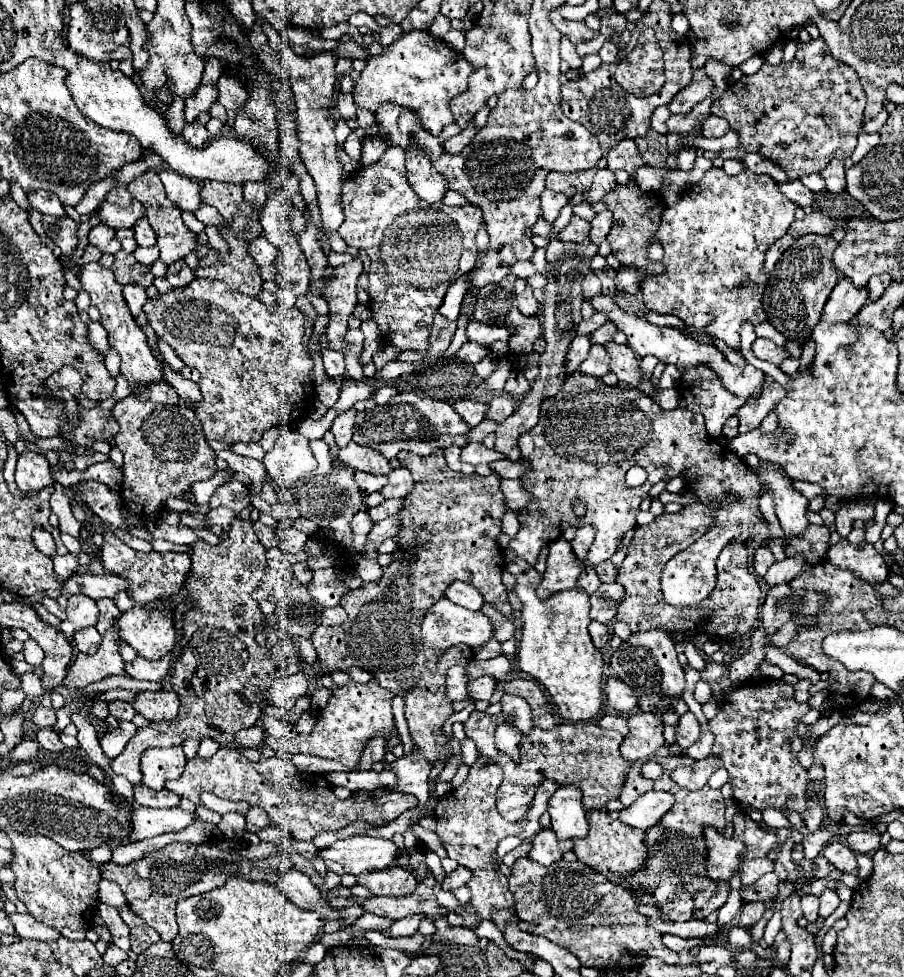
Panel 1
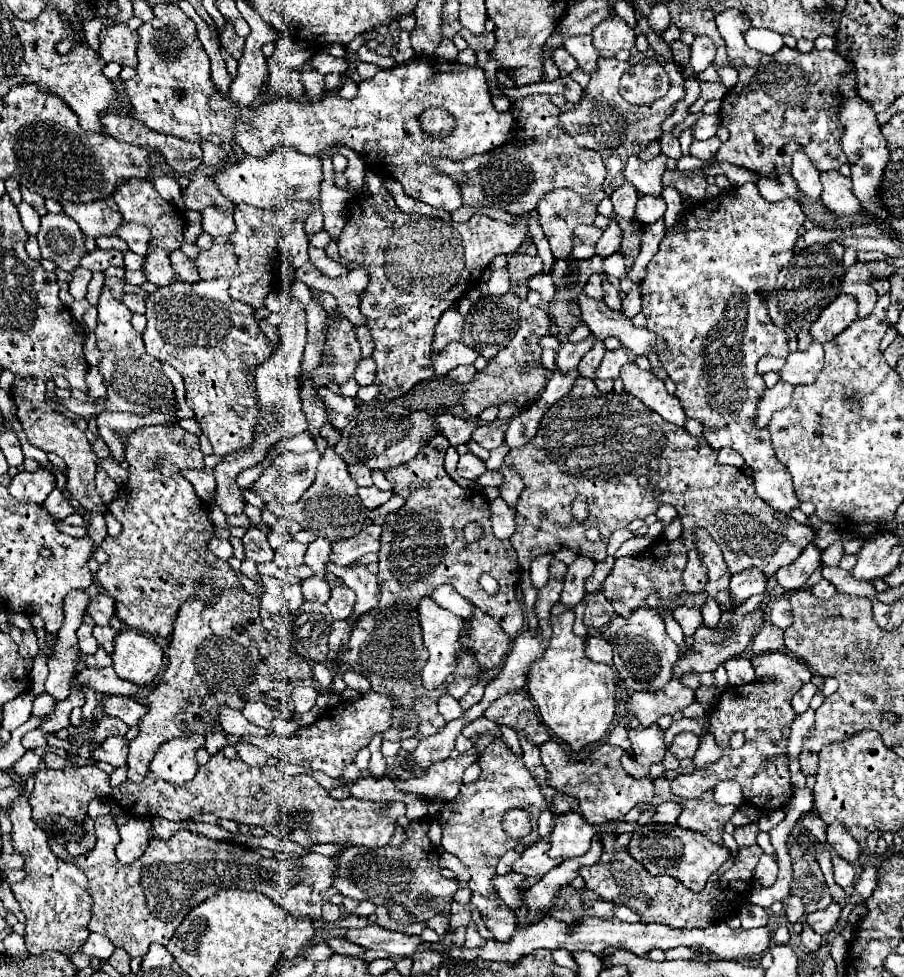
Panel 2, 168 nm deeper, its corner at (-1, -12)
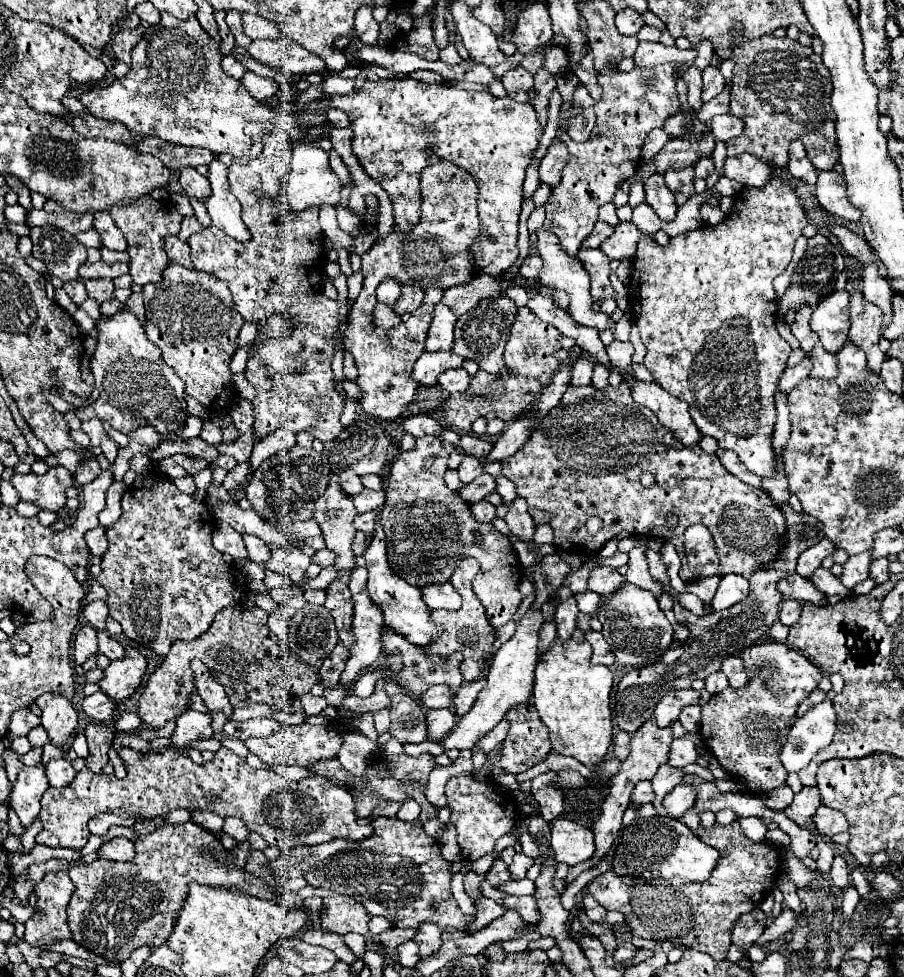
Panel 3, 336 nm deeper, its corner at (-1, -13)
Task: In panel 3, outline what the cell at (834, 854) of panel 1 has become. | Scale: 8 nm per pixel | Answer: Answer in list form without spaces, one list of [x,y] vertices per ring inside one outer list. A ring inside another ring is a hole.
[[[836,855],[834,857],[834,863],[832,863],[832,871],[830,871],[830,879],[832,879],[832,885],[838,887],[838,889],[844,889],[850,881],[850,871],[848,871],[848,863]]]

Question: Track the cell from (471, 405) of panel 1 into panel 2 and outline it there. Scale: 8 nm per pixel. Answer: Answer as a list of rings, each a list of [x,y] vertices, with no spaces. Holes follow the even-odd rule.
[[[446,414],[446,416],[436,416],[436,428],[440,428],[440,434],[444,434],[452,446],[458,446],[470,440],[478,424],[472,418],[458,418],[458,416]]]

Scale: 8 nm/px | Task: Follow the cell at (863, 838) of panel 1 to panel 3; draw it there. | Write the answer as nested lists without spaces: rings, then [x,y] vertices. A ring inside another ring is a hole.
[[[820,805],[820,809],[816,811],[814,825],[820,831],[820,835],[824,835],[826,839],[830,839],[830,837],[834,837],[838,833],[844,833],[850,827],[848,821],[846,821],[846,817],[844,817],[844,813],[828,809],[826,805]]]

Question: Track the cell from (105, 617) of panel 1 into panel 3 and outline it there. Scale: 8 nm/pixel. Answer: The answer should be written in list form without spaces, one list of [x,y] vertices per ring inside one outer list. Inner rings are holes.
[[[98,631],[98,647],[100,647],[100,653],[104,653],[110,661],[124,657],[124,647],[104,631]]]

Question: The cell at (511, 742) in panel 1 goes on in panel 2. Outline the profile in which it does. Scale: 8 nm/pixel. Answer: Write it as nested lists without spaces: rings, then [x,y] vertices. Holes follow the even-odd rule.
[[[502,738],[490,742],[480,752],[478,764],[482,768],[480,778],[474,784],[462,784],[456,800],[454,802],[450,800],[450,802],[444,804],[444,810],[440,812],[438,820],[440,820],[440,826],[442,826],[442,846],[444,846],[444,850],[458,856],[460,862],[472,874],[472,878],[468,882],[470,892],[472,892],[470,902],[478,908],[486,928],[496,936],[496,940],[504,942],[504,940],[510,940],[510,934],[514,934],[514,930],[516,930],[516,916],[500,900],[500,896],[496,896],[496,890],[492,888],[490,878],[496,874],[496,864],[502,858],[502,854],[506,854],[508,850],[516,848],[516,844],[520,844],[520,840],[508,836],[502,830],[504,812],[508,812],[512,808],[522,808],[530,814],[532,832],[526,838],[522,838],[522,840],[526,840],[526,846],[530,846],[530,844],[538,842],[538,838],[540,838],[538,836],[538,816],[540,816],[542,810],[548,808],[556,814],[578,810],[578,800],[560,792],[560,796],[556,796],[554,802],[546,802],[536,780],[526,770],[522,758],[516,758]]]

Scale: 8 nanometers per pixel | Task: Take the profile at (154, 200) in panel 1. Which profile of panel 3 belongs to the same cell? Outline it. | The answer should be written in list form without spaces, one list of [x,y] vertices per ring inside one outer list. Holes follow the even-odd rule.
[[[144,195],[144,197],[130,201],[128,205],[114,205],[110,209],[110,215],[114,217],[116,225],[128,237],[128,255],[132,259],[130,261],[130,275],[132,275],[134,283],[138,283],[138,285],[158,283],[162,279],[164,269],[170,263],[164,253],[164,237],[180,233],[182,215],[178,213],[176,205],[170,201],[156,201],[150,195]]]

